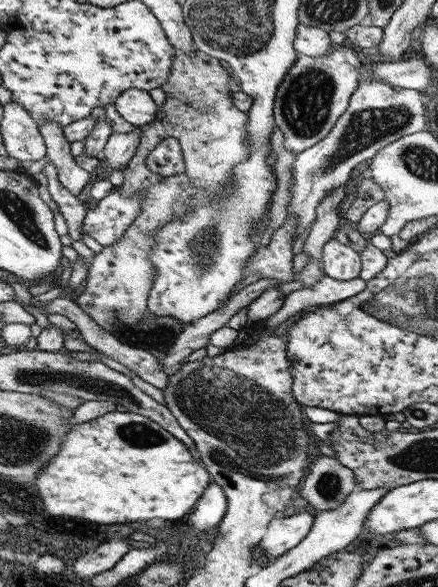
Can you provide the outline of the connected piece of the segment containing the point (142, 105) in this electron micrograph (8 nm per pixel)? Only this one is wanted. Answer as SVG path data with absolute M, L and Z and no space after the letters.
M135 87L127 89L115 99L114 103L119 115L134 126L145 126L157 113L157 105L151 98L149 91Z

